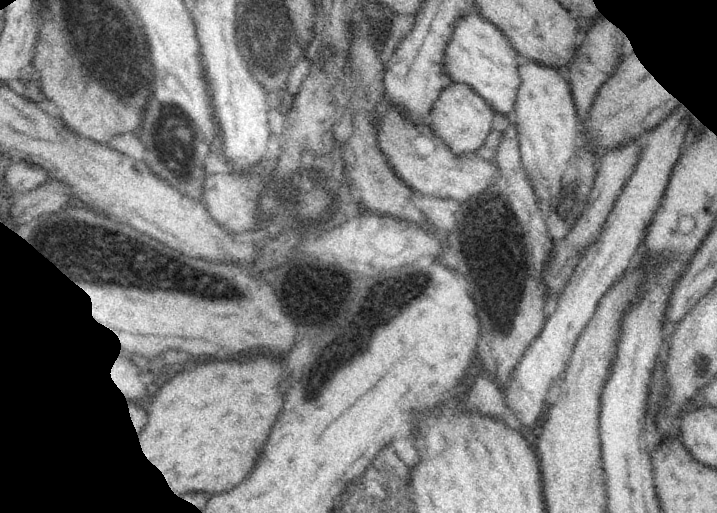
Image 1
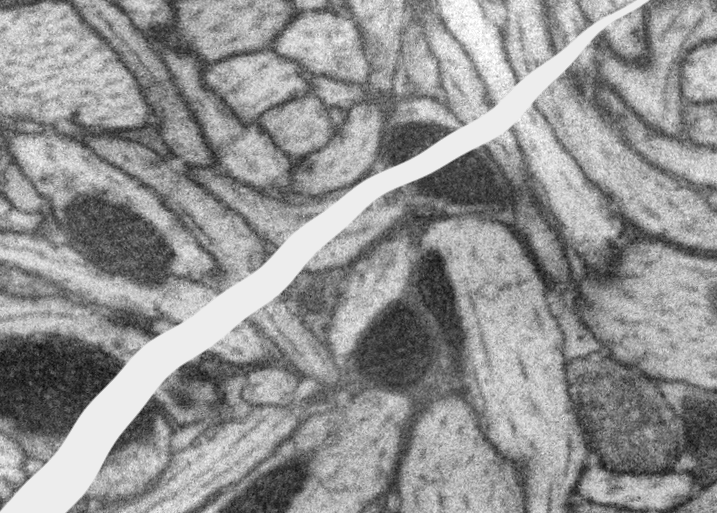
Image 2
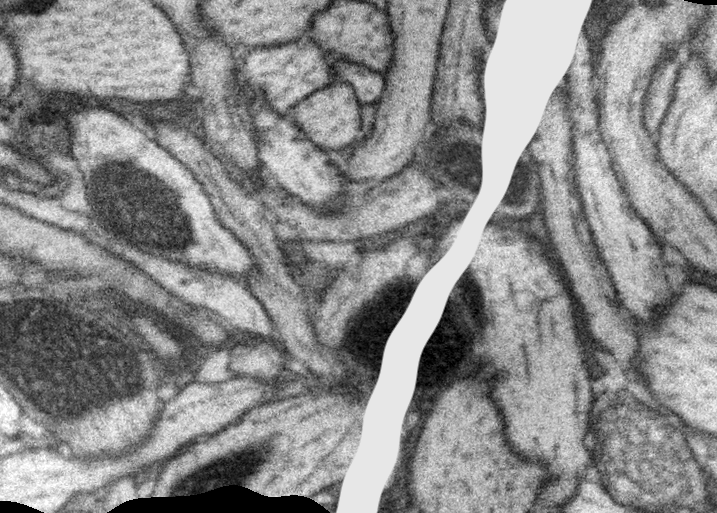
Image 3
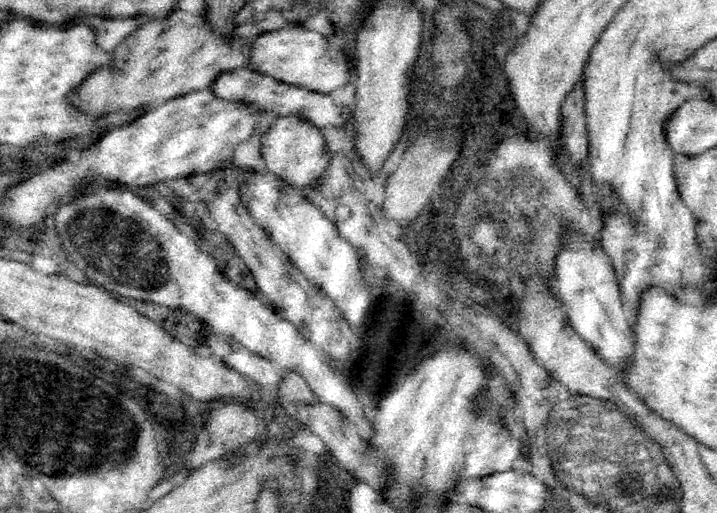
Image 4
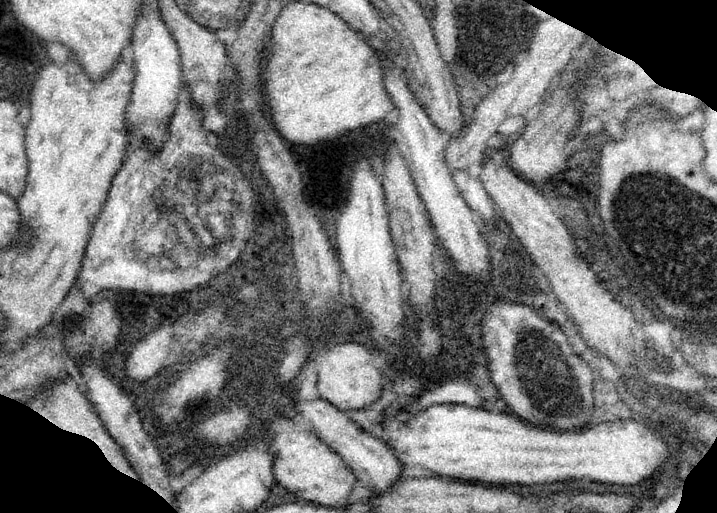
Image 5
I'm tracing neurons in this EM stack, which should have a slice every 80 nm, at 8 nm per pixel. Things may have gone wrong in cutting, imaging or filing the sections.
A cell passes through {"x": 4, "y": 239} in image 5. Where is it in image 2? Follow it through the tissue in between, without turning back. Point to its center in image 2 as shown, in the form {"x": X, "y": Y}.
{"x": 711, "y": 71}

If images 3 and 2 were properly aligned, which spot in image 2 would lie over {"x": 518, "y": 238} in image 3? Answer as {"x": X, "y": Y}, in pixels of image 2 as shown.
{"x": 479, "y": 229}

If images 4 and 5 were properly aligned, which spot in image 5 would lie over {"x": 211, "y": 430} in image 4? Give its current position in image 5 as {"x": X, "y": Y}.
{"x": 547, "y": 171}

